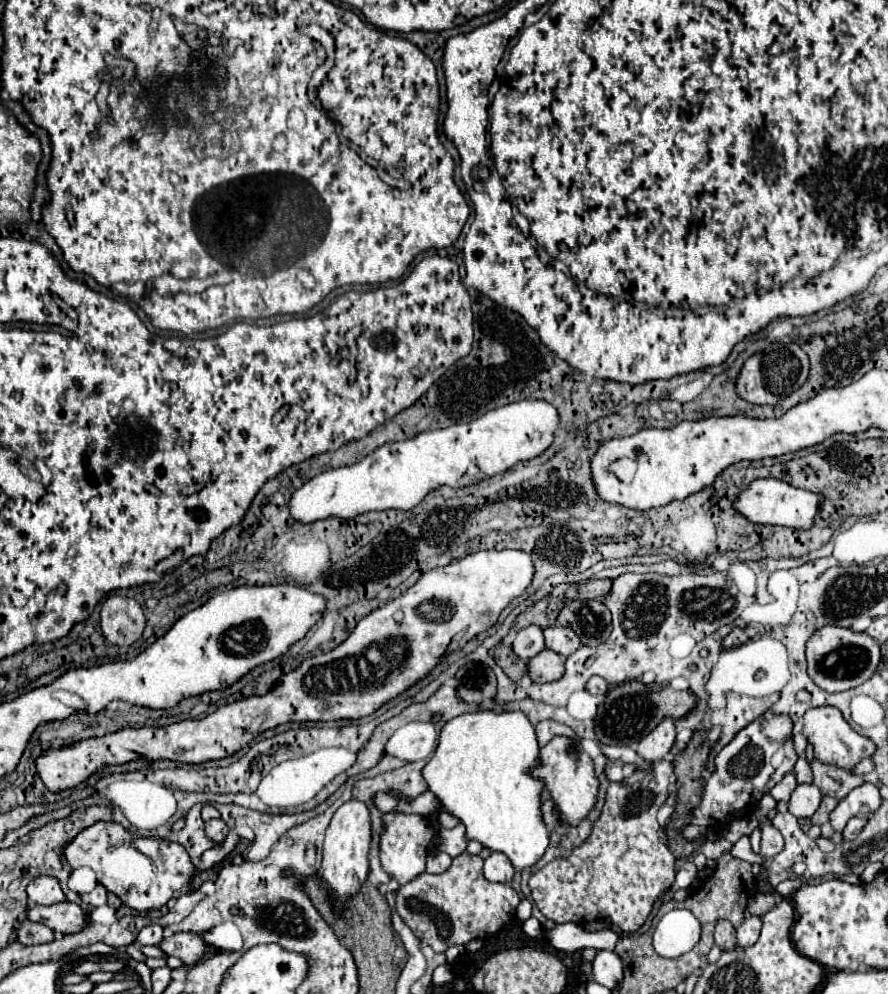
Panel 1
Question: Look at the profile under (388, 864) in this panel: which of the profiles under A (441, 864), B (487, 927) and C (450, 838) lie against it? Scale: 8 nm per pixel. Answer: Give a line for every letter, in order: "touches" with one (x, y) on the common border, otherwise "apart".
A: touches (427, 859)
B: touches (413, 879)
C: touches (434, 840)

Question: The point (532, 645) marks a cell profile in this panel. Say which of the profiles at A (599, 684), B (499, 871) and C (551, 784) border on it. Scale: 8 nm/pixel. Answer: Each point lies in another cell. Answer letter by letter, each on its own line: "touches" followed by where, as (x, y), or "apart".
A: apart
B: apart
C: apart

